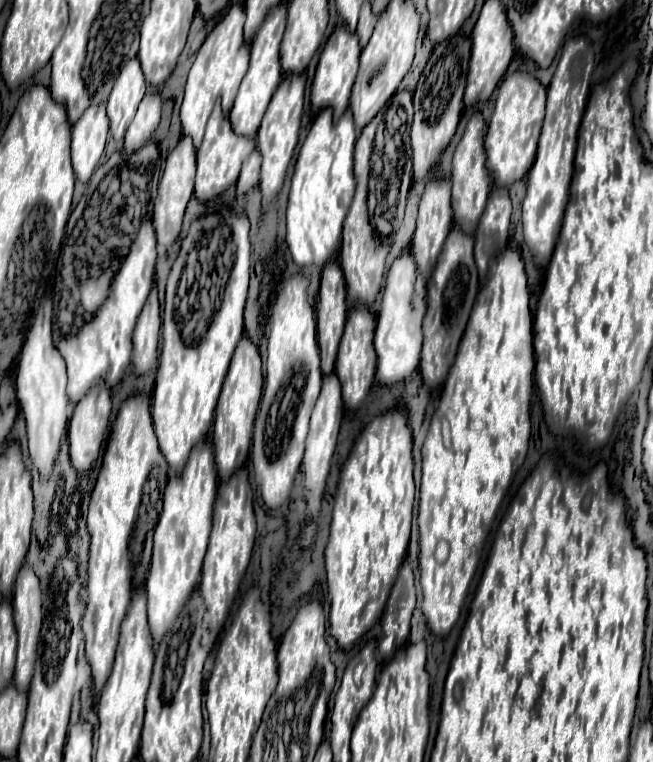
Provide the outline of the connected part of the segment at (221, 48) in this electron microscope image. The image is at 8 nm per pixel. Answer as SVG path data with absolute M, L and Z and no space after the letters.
M233 4L221 22L213 28L213 32L205 38L187 78L185 86L185 98L181 106L181 122L183 122L183 134L189 136L195 144L195 148L201 146L203 134L205 134L205 124L211 116L211 110L215 102L221 98L223 102L223 112L229 114L235 94L239 90L239 84L247 72L249 66L249 48L245 46L243 40L243 22L245 22L245 12L239 4Z

